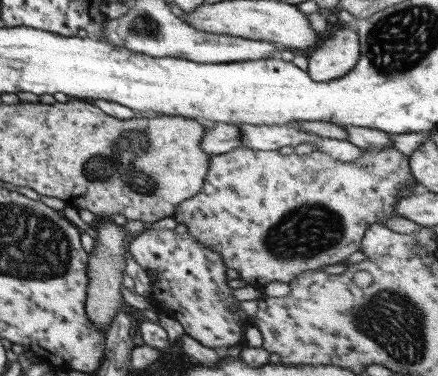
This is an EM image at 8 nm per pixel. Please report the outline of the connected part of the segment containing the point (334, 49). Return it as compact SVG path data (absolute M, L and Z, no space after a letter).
M344 24L332 26L330 34L326 34L307 54L308 74L315 82L340 79L356 66L360 53L356 31Z

